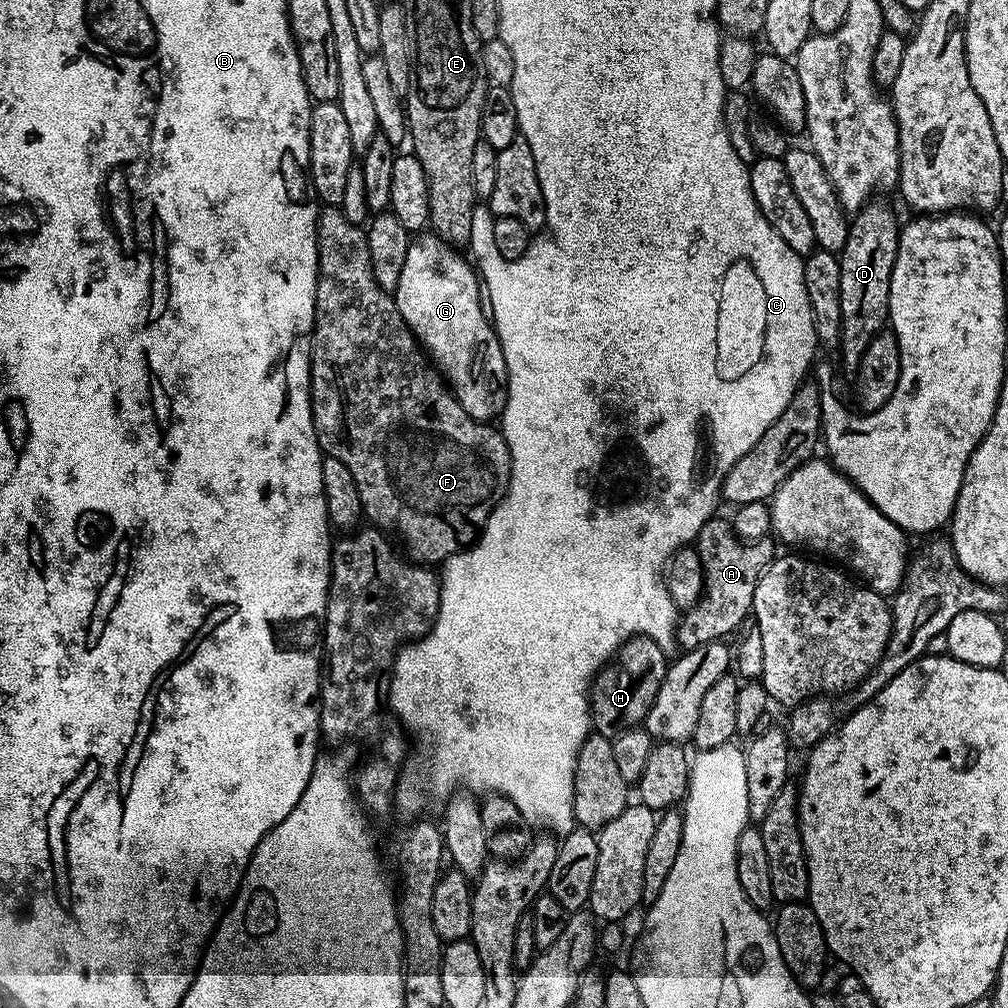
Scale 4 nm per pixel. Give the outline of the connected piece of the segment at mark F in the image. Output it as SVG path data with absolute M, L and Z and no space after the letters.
M338 206L321 207L316 220L316 245L318 246L318 266L320 273L316 279L316 325L312 328L312 421L321 449L327 455L338 458L350 466L354 482L358 482L358 498L364 507L364 516L381 530L393 528L404 539L408 547L407 555L413 561L425 566L440 566L455 552L463 552L479 537L492 511L499 506L508 493L508 483L512 477L512 459L508 443L499 427L483 420L475 420L452 395L445 379L430 363L423 347L418 343L408 324L398 314L395 299L378 282L374 282L374 270L370 266L370 246L367 231L361 225L350 222Z

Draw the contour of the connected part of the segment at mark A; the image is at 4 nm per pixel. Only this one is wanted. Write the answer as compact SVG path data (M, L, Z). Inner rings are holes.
M720 519L708 520L706 526L698 530L694 541L696 553L704 567L704 592L700 595L700 601L679 617L676 625L676 642L684 650L715 640L723 641L728 638L724 636L730 635L736 627L739 629L749 619L758 578L762 578L774 559L771 539L742 541L734 534L731 523Z

